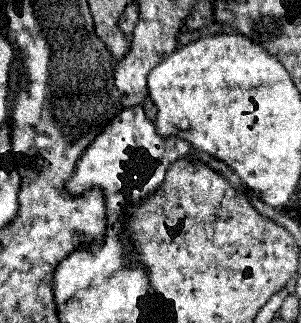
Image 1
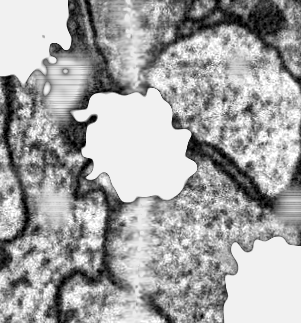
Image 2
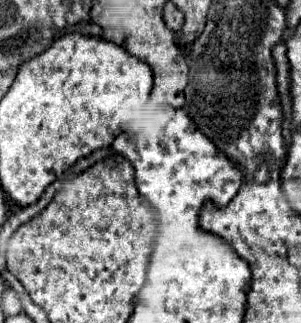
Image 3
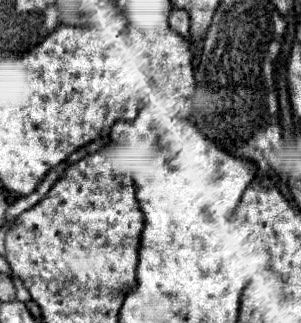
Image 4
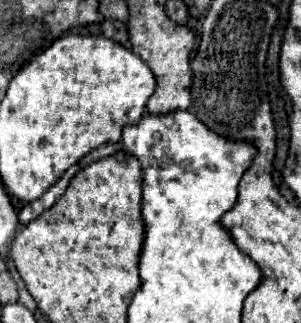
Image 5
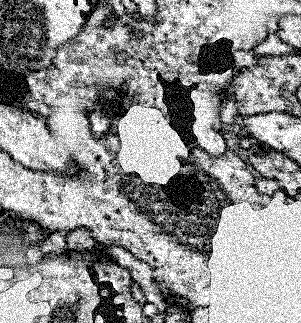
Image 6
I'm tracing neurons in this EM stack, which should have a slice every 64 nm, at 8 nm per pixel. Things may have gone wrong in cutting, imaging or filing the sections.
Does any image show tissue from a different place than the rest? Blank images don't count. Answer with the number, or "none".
6

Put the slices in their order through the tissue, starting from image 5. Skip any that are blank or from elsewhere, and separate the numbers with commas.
5, 4, 3, 1, 2

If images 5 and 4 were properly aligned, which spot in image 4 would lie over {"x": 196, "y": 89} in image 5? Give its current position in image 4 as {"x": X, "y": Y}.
{"x": 201, "y": 97}

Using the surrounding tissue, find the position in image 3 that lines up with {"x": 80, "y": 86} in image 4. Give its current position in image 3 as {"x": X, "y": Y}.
{"x": 85, "y": 94}

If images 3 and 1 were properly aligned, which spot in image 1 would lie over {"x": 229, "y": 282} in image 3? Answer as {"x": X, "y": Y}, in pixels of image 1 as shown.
{"x": 71, "y": 282}

